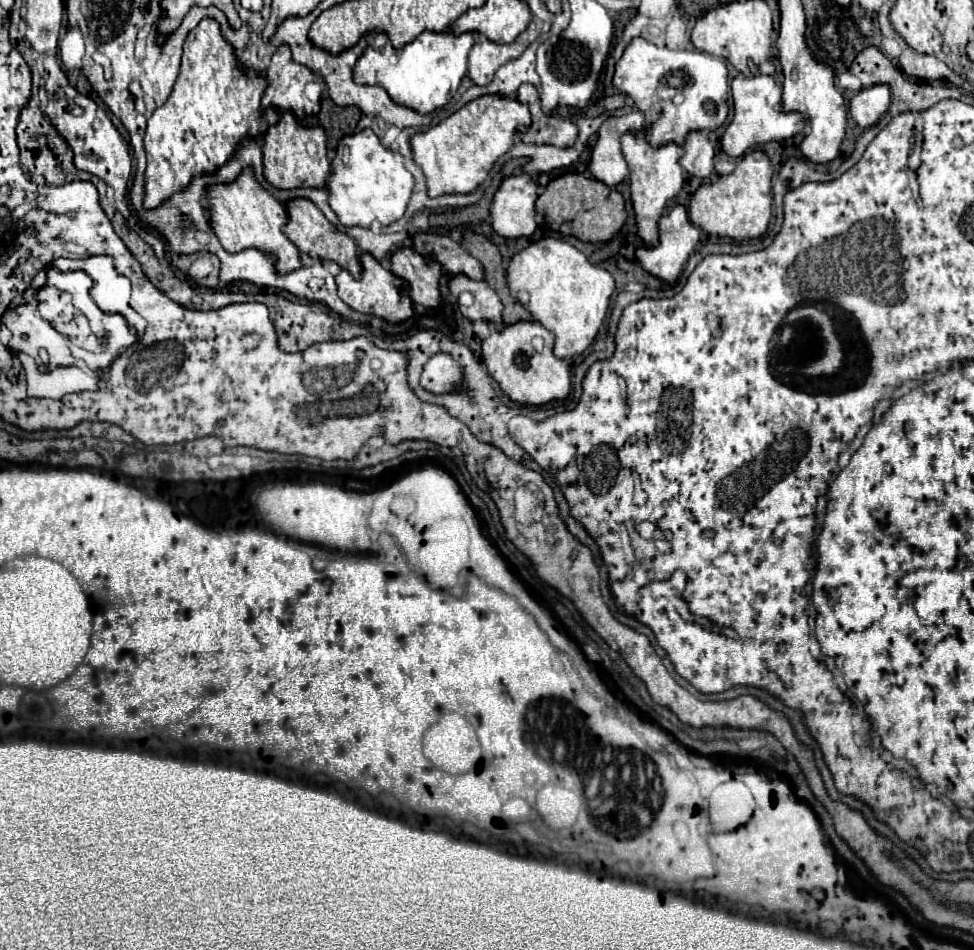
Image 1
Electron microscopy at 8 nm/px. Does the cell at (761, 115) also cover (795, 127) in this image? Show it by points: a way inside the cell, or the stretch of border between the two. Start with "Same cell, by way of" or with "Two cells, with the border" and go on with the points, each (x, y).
Same cell, by way of (785, 127)

